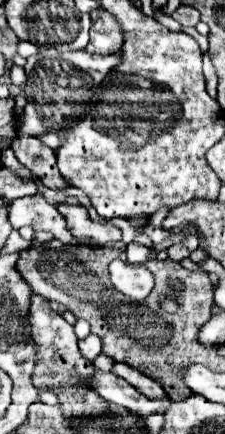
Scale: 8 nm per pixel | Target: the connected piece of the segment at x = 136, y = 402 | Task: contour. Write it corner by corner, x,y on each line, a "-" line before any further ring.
96,370
96,374
88,382
104,400
124,406
126,412
130,412
138,418
148,418
150,414
166,414
168,406
172,404
170,398
164,398
164,400
144,398
138,390
134,390
134,386
130,386
126,380
114,376
110,372

